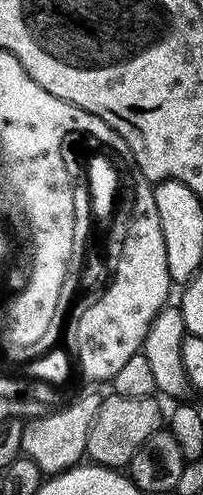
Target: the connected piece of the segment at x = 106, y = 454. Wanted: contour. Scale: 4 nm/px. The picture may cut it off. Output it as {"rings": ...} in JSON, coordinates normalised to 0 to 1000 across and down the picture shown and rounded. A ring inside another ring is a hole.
{"rings":[[[557,796],[507,798],[493,828],[473,828],[473,844],[433,869],[424,921],[507,945],[616,947],[650,917],[670,917],[670,909],[690,909],[690,901],[709,901],[709,893],[729,893],[729,885],[749,885],[749,877],[803,863],[808,824],[798,832],[768,810],[759,800],[611,804]]]}

